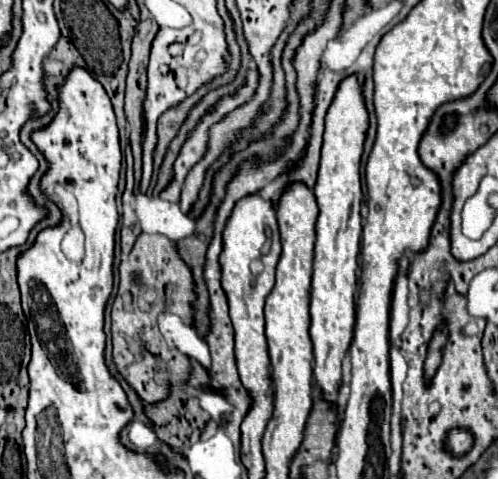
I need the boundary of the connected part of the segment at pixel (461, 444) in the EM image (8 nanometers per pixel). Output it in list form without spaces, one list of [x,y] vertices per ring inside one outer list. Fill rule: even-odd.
[[[452,430],[448,436],[448,448],[456,454],[462,456],[464,452],[468,452],[472,446],[472,434],[468,430]]]

